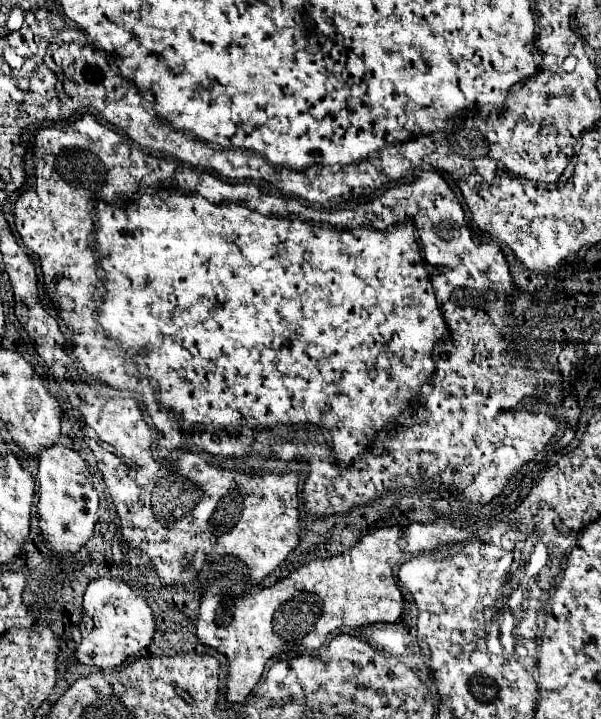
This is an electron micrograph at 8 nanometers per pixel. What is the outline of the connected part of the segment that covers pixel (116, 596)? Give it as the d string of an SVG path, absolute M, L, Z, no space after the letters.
M115 577L93 579L83 597L83 621L79 623L83 641L77 647L75 659L79 663L95 665L100 669L116 668L123 665L127 657L149 647L155 635L155 617L149 601L139 595L137 587Z

